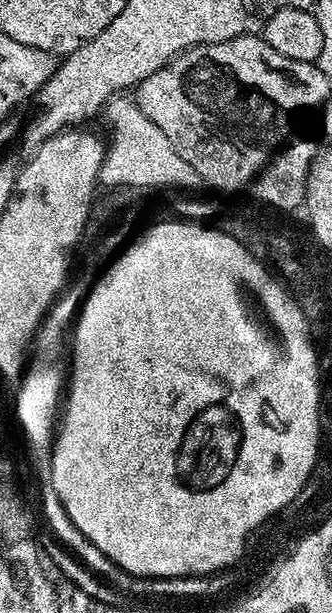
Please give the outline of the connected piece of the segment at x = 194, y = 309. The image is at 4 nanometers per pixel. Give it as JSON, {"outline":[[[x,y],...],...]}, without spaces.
{"outline":[[[160,226],[160,230],[152,230],[144,242],[139,239],[129,241],[125,248],[122,262],[116,266],[112,274],[104,282],[100,282],[100,290],[95,290],[90,299],[82,302],[78,317],[74,322],[76,343],[70,346],[70,385],[66,390],[66,405],[62,410],[62,425],[58,430],[58,441],[50,451],[52,467],[50,473],[54,480],[54,492],[58,492],[58,500],[62,500],[62,508],[74,520],[74,524],[92,541],[116,566],[120,566],[127,574],[141,578],[188,578],[188,570],[212,570],[212,566],[224,566],[224,562],[232,562],[236,554],[240,554],[240,542],[244,542],[244,534],[264,518],[264,514],[272,514],[276,506],[284,506],[292,494],[296,494],[300,482],[304,482],[304,474],[308,474],[308,466],[312,466],[312,450],[316,450],[316,366],[312,366],[312,350],[308,350],[308,338],[304,338],[304,322],[300,322],[300,314],[296,314],[296,306],[268,282],[268,274],[236,246],[236,242],[228,242],[228,238],[220,238],[220,234],[204,234],[204,230],[195,230],[193,226]]]}

